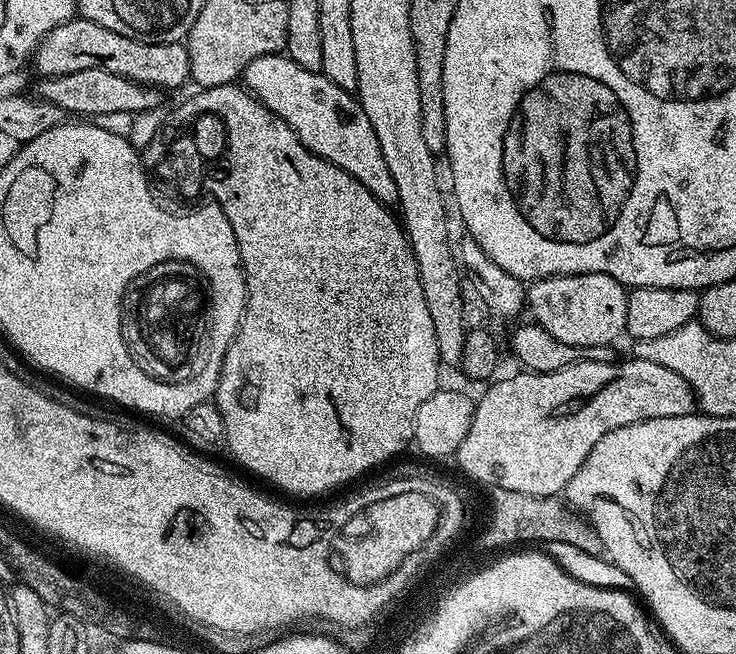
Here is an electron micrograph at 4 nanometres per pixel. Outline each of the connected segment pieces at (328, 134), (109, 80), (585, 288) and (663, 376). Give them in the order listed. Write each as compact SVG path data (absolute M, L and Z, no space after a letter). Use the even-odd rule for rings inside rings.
M287 54L254 58L254 62L250 62L250 66L244 68L242 84L274 115L282 118L282 122L286 122L286 126L290 126L290 130L298 134L300 141L315 156L329 160L334 166L358 178L358 182L362 182L362 186L366 186L366 190L370 190L370 194L374 194L374 198L378 198L383 204L392 206L397 203L398 186L394 186L394 178L390 170L386 170L386 158L382 158L382 146L378 146L378 134L374 134L374 126L370 126L370 118L366 118L366 110L362 110L359 99L353 93L330 82L330 78L326 78L321 71L311 72L298 66L298 62L294 62Z
M78 70L78 74L69 76L46 76L34 90L35 95L48 103L57 104L68 114L77 112L77 117L93 118L98 114L121 113L128 111L137 113L151 108L161 107L161 93L149 88L147 84L135 84L132 80L122 78L118 74L110 74L110 70Z
M574 274L573 276L551 276L550 278L542 278L541 280L531 281L526 288L526 308L530 313L531 319L535 323L541 324L550 334L554 334L554 338L558 338L558 342L566 342L570 346L578 346L585 348L586 346L602 346L603 344L611 345L612 340L616 340L622 336L624 332L624 323L626 322L626 302L628 301L628 292L624 285L619 284L614 278L610 278L610 274Z
M635 358L617 359L611 364L606 362L590 362L589 360L576 360L570 366L562 366L562 370L553 372L530 372L527 370L517 371L517 376L508 376L505 380L497 379L489 383L488 388L481 394L480 400L475 401L472 410L472 421L470 430L466 430L466 438L458 446L454 457L454 463L465 472L472 480L477 480L480 484L488 484L489 489L501 488L502 490L518 490L518 494L530 494L531 496L555 496L559 497L565 491L578 472L584 465L584 459L590 454L590 450L595 446L607 432L618 430L622 426L630 426L634 422L646 422L650 418L678 418L679 416L690 416L697 411L698 401L695 392L692 391L690 382L682 378L682 374L674 374L670 366L662 366L658 362L649 360L638 360Z

